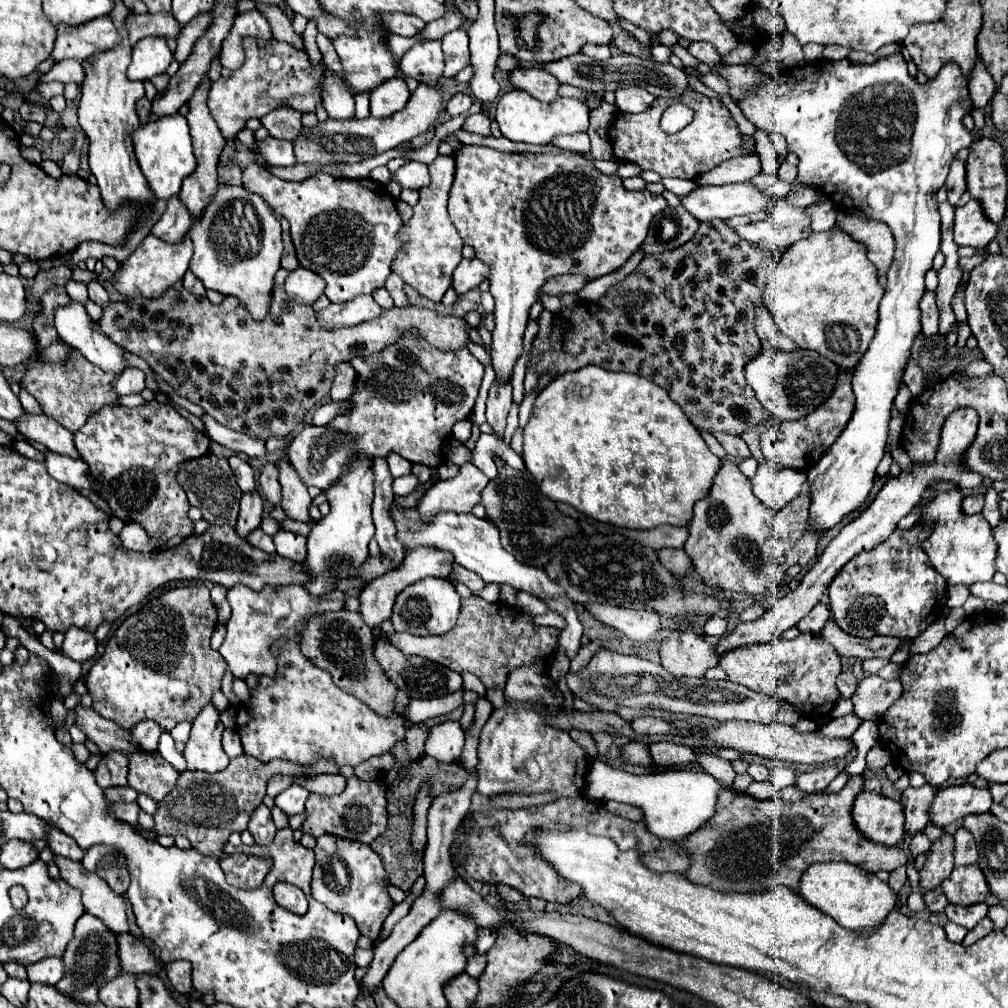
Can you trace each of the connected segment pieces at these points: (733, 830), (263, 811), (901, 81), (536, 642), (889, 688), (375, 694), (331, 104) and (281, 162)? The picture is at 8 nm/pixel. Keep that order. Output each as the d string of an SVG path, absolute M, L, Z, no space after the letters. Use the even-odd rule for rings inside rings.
M852 776L840 792L808 796L796 804L782 802L780 798L756 800L748 794L740 794L732 790L720 792L716 816L712 816L712 820L708 820L704 828L688 836L688 848L696 848L696 856L692 856L692 866L686 870L688 880L720 892L760 892L776 884L788 886L794 892L798 892L796 884L800 882L800 872L804 872L804 868L808 868L814 862L844 860L868 872L878 872L878 870L892 872L894 868L904 866L906 852L900 846L874 844L872 840L864 838L864 834L856 828L852 820L852 806L856 796L862 792L862 788L864 788L864 776Z
M260 804L260 808L256 808L256 814L252 814L248 830L252 832L256 844L260 844L260 846L268 846L274 840L276 826L274 826L270 810L264 804Z
M902 54L880 58L874 64L852 64L846 58L840 62L818 60L792 68L788 76L780 78L762 76L754 66L746 64L722 66L720 74L730 84L730 96L756 128L778 132L788 140L788 150L800 158L800 182L818 188L840 210L854 208L872 220L888 224L896 238L894 264L888 272L888 288L880 302L876 336L860 364L852 370L852 390L856 396L854 414L844 432L838 436L838 442L834 442L828 452L824 452L824 456L808 468L808 482L812 490L810 528L828 530L864 504L872 490L876 466L884 456L894 398L902 384L904 368L912 356L912 346L922 330L920 300L926 292L924 274L932 268L932 260L940 250L940 214L934 194L940 186L944 186L954 154L960 148L968 148L972 142L972 134L962 126L962 116L972 110L972 100L968 104L968 88L964 88L964 76L960 76L960 68L956 68L956 64L946 64L936 80L922 86L908 76Z
M470 596L462 600L462 614L452 632L444 636L414 636L408 632L394 632L386 636L380 626L374 628L374 634L382 640L388 640L404 654L418 654L432 662L444 664L454 672L472 672L486 684L486 688L504 688L506 676L512 668L520 664L528 664L528 660L536 660L536 652L544 652L546 656L556 650L558 630L554 628L532 628L532 622L526 614L516 608L504 606L502 602L490 604L480 596ZM506 612L506 618L504 618Z
M880 676L862 678L856 696L852 696L854 714L862 720L878 720L900 696L900 680L882 680Z
M348 610L326 612L322 616L312 618L302 634L304 654L314 664L318 664L318 668L324 668L326 672L330 672L338 688L362 700L378 716L388 718L394 714L398 688L382 670L380 662L376 660L374 646L376 646L376 636L372 634L372 628L362 620L358 612L348 612Z
M328 68L328 84L324 84L324 108L334 120L352 120L354 118L354 98L346 92L338 76Z
M268 136L262 142L256 142L256 150L266 158L268 164L272 166L282 166L282 168L290 168L296 164L294 158L294 146L288 140L276 140L272 136Z

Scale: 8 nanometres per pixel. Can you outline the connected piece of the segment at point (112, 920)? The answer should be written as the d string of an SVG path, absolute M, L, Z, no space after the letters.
M56 856L56 866L60 868L62 878L82 892L82 904L86 912L100 918L114 934L128 932L126 902L122 896L118 896L108 884L104 884L100 876L88 872L80 862Z

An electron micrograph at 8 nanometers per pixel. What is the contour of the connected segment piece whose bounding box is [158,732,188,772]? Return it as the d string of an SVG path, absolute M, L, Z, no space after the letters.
M162 732L160 744L158 744L158 752L160 752L176 770L184 772L184 770L188 770L188 768L186 768L186 758L176 750L174 744L176 744L174 738L172 738L168 732Z

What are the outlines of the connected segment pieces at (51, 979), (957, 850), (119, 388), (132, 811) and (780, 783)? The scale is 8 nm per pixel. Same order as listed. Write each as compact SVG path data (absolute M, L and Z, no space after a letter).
M44 958L36 964L26 966L28 970L28 980L46 984L46 986L56 986L62 976L64 976L64 960L62 958Z
M958 828L954 834L956 846L954 846L954 866L962 864L975 864L978 861L978 849L974 836L966 828Z
M130 368L128 372L124 372L124 376L118 376L118 380L114 380L112 386L118 396L140 394L146 388L144 386L144 372L138 368Z
M120 802L120 804L114 804L112 806L112 812L120 818L120 820L124 820L124 822L128 822L128 824L136 824L138 822L138 814L140 814L140 806L134 802L134 804L126 804L126 802Z
M774 768L770 782L772 782L778 790L780 790L780 788L786 788L786 786L790 786L790 784L796 782L796 772L790 770L790 768Z

